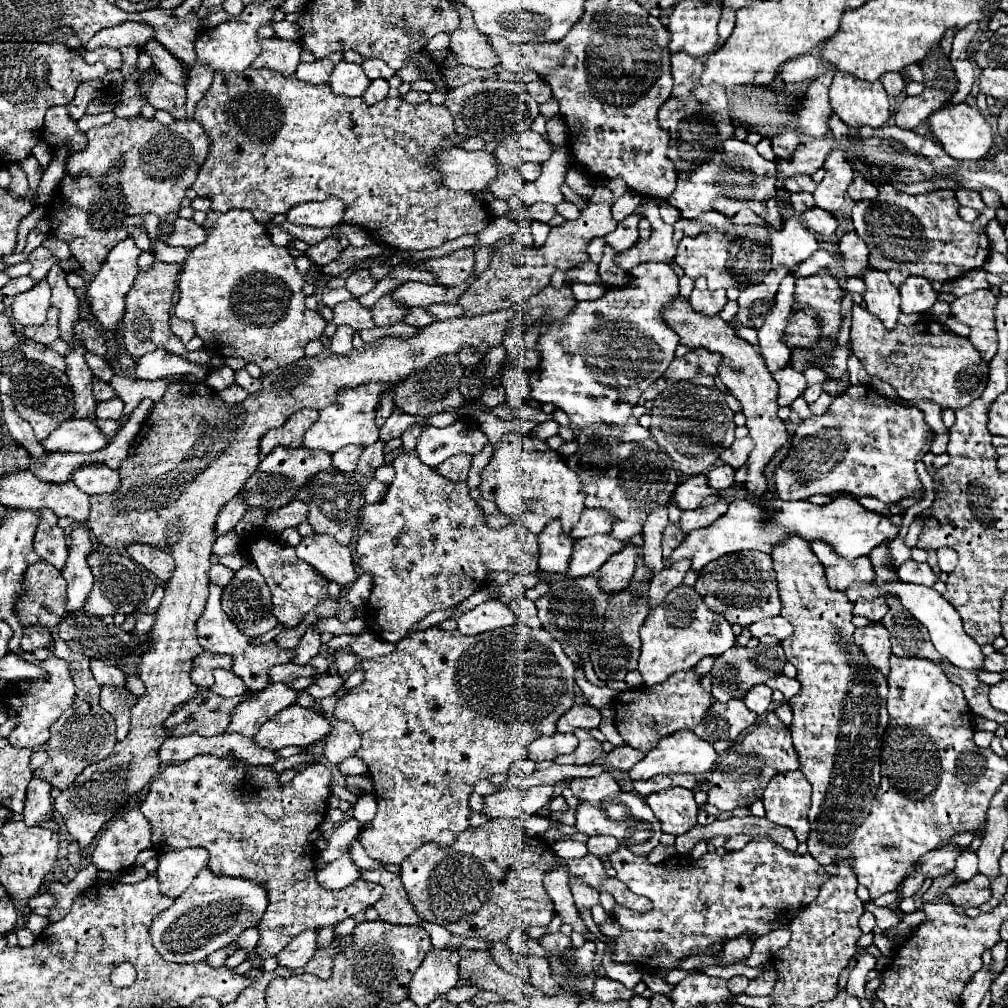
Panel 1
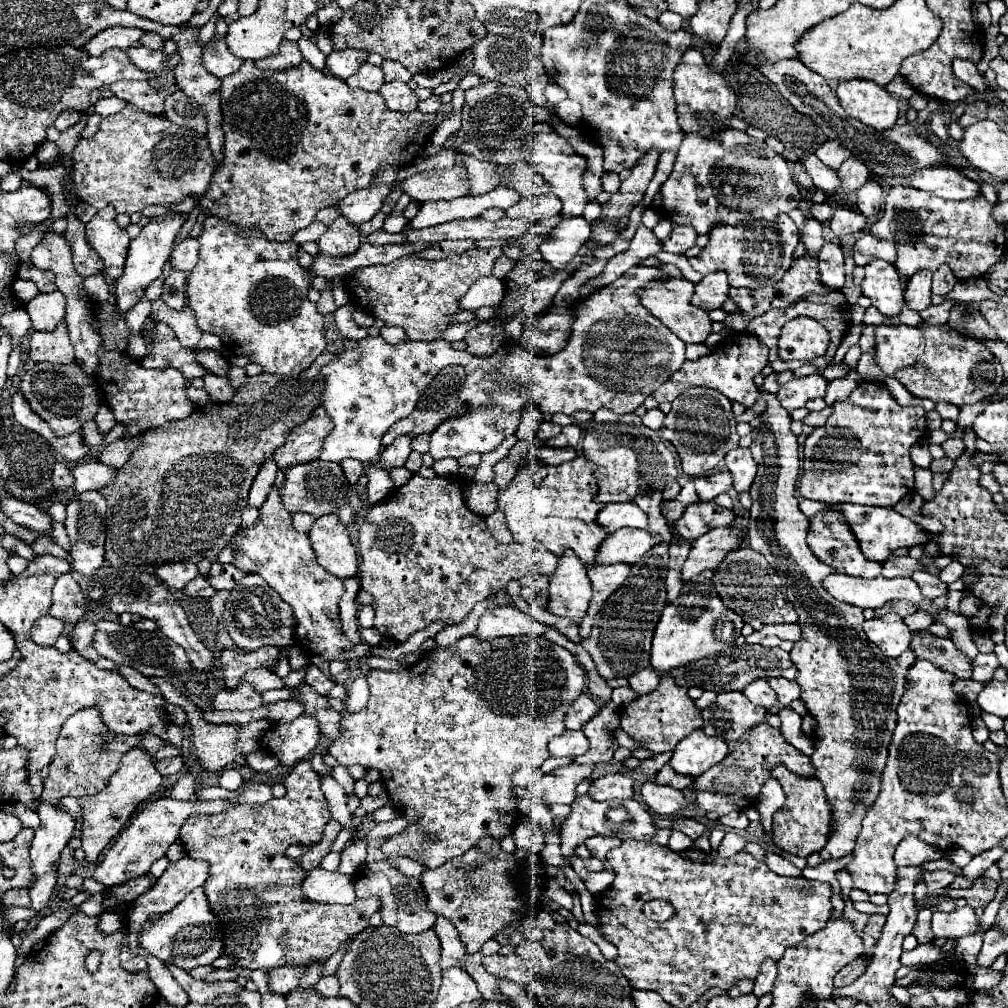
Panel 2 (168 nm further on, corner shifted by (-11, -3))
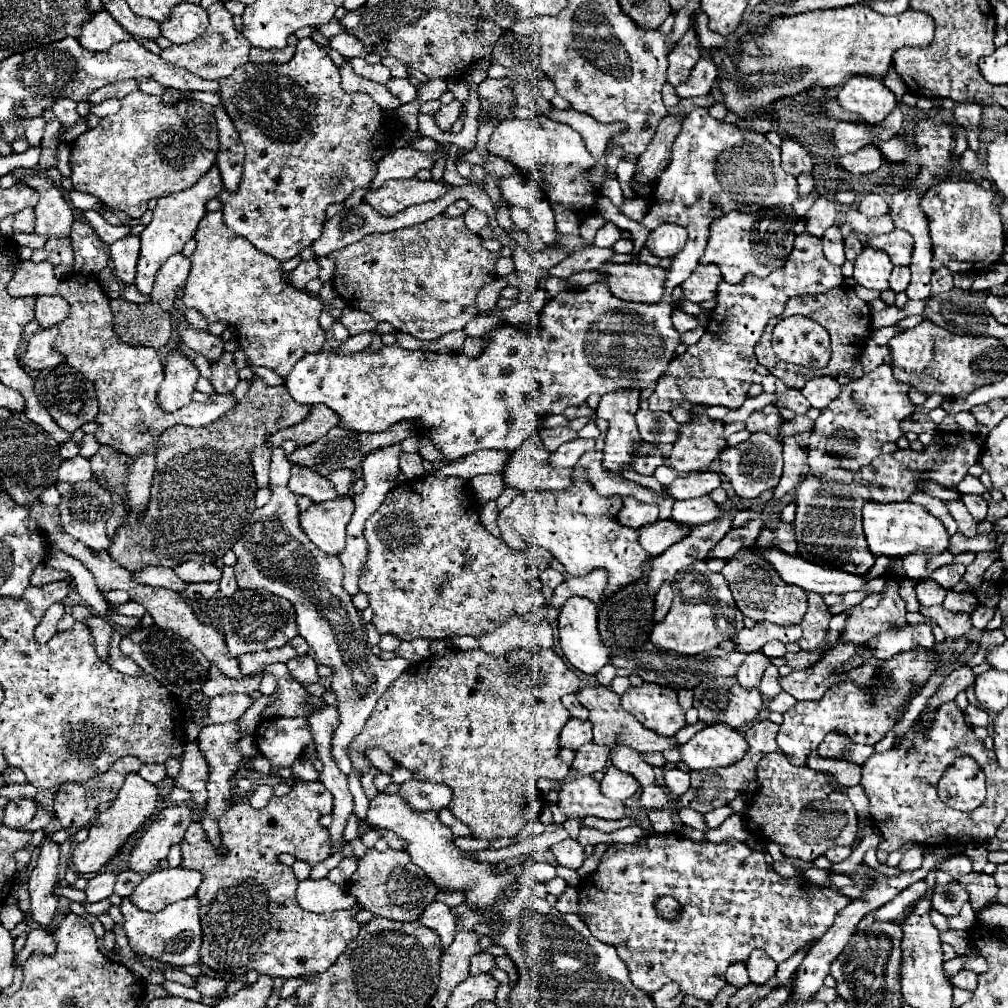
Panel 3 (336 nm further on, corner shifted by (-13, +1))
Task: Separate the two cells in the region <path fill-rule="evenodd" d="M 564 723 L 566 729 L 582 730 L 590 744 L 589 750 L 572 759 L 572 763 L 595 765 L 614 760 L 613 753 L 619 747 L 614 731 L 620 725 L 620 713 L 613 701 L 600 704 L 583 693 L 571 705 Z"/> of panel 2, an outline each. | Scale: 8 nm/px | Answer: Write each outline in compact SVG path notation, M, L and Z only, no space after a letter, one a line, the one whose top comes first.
M583 693L582 696L579 696L579 698L573 702L569 712L565 715L564 723L566 729L572 731L582 730L585 723L599 714L600 705L596 699L592 699L590 695Z
M613 701L608 702L608 704L601 704L599 714L583 725L582 731L589 740L589 750L572 759L571 762L580 765L595 765L614 760L613 753L619 747L619 743L614 737L614 731L619 725L618 706Z

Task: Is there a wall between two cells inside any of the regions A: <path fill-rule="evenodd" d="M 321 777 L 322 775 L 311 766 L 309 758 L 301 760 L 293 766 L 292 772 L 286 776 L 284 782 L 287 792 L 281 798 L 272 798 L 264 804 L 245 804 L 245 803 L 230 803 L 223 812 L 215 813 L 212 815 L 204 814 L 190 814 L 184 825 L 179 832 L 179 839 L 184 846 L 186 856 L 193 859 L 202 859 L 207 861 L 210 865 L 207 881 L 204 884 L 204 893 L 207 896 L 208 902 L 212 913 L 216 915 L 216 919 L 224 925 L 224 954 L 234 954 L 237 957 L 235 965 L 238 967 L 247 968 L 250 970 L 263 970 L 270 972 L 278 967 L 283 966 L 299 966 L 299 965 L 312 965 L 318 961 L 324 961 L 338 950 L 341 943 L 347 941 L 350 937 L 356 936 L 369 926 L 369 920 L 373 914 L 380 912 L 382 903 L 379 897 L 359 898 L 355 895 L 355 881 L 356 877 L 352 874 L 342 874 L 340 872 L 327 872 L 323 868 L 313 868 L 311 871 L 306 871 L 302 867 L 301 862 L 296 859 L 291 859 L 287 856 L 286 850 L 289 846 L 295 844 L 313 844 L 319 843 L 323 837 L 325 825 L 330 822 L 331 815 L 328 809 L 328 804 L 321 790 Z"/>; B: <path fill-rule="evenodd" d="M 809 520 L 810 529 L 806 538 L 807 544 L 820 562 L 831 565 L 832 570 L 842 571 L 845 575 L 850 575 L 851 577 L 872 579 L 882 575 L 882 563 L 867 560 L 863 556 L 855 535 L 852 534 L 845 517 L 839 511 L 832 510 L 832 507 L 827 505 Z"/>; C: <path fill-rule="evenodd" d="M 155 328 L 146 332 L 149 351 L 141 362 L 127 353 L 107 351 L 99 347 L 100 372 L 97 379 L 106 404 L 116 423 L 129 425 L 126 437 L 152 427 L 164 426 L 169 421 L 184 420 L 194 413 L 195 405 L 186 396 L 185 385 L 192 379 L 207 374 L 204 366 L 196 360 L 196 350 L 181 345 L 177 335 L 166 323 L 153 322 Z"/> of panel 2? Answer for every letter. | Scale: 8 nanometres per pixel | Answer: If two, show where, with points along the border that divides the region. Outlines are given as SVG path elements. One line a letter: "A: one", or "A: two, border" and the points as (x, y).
A: two, border (308, 871), (301, 888), (303, 895), (309, 900), (328, 904), (349, 904), (358, 899)
B: one
C: two, border (140, 364), (152, 368), (175, 367), (187, 381)

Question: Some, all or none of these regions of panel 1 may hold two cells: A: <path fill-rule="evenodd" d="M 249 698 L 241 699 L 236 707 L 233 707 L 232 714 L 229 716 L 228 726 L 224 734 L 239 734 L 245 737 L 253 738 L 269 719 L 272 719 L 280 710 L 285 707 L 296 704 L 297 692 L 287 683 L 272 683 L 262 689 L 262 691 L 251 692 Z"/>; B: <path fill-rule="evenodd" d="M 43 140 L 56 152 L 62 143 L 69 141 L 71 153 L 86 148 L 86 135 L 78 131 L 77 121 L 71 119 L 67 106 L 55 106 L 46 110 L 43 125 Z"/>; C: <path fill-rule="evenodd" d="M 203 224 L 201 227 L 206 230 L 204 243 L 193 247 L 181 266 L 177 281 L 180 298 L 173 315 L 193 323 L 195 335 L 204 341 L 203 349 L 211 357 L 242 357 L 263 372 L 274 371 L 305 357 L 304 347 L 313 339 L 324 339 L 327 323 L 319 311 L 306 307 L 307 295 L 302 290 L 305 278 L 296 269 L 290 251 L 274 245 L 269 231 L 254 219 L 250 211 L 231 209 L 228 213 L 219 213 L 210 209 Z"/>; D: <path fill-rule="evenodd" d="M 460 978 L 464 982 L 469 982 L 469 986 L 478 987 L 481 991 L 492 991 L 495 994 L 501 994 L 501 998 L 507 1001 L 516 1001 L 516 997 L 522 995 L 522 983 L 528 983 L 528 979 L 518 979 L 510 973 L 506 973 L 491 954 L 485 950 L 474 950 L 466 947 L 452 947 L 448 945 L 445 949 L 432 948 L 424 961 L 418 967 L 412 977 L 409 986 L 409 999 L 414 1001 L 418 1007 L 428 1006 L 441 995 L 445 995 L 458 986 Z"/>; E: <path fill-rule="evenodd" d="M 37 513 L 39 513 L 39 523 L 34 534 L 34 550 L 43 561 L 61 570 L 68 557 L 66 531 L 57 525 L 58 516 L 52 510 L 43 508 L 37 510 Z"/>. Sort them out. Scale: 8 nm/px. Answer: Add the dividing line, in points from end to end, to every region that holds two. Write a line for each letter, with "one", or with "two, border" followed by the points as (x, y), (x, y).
A: one
B: one
C: one
D: two, border (445, 948), (454, 950), (459, 955), (457, 967), (461, 977)
E: one

